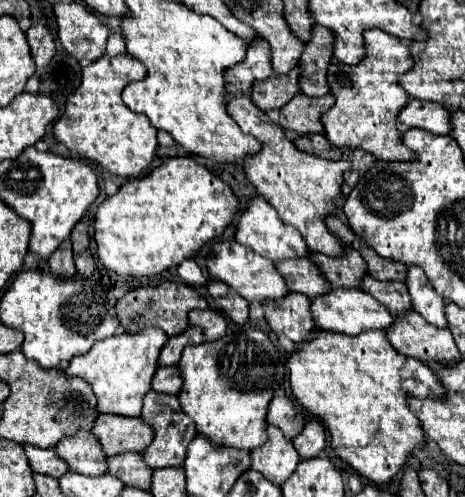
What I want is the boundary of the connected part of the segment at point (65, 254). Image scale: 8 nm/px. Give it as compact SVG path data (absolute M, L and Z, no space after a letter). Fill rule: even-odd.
M70 240L62 242L60 248L48 258L48 264L50 264L52 274L62 276L62 278L72 278L76 274L76 266L72 260L72 242Z

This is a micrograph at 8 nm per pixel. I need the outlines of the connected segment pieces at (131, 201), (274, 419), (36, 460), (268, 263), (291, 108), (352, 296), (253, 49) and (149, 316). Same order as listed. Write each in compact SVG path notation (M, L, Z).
M166 158L162 166L152 170L144 178L128 180L118 194L108 196L94 218L94 238L98 256L104 266L124 276L154 276L168 268L178 266L186 258L194 258L198 250L210 240L224 234L234 214L238 212L238 198L220 178L210 174L204 166L192 158Z
M278 392L268 408L268 424L278 426L286 438L296 438L306 426L306 412L292 398Z
M24 446L24 450L28 454L28 460L30 460L30 466L34 472L48 474L52 478L60 478L70 470L66 460L60 458L56 454L56 450L42 450L36 446Z
M216 242L214 250L216 250L216 256L210 254L206 260L212 278L226 282L232 290L236 290L248 302L252 302L252 300L258 300L258 302L282 300L284 296L290 294L286 280L280 276L280 272L276 270L272 260L258 256L254 250L248 250L246 246L242 246L238 242Z
M298 94L278 112L278 124L284 130L294 130L298 134L324 134L322 116L334 104L334 96L326 94L322 98L310 98Z
M336 288L320 298L314 298L312 300L312 316L314 316L316 324L320 324L320 328L338 332L338 334L348 334L348 336L356 336L366 330L386 332L394 322L394 316L376 298L372 298L364 290L352 290L352 288L348 288L348 290Z
M258 38L252 46L248 46L248 60L240 62L240 66L234 66L226 70L226 82L234 86L240 96L252 96L250 88L258 80L266 80L274 76L272 70L272 54L270 46L264 38Z
M162 282L156 288L136 288L130 290L124 298L118 300L116 312L120 326L126 332L138 332L148 326L158 326L162 328L168 336L182 334L182 330L188 328L188 312L192 308L206 308L206 300L198 294L196 288L182 284L182 282Z

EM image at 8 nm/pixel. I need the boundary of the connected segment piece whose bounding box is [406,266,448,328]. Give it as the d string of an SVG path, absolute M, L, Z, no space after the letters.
M408 266L406 286L408 286L408 292L412 296L414 310L422 318L426 318L430 324L434 324L438 328L446 328L448 326L446 316L444 316L446 300L432 288L424 270L420 270L418 266Z

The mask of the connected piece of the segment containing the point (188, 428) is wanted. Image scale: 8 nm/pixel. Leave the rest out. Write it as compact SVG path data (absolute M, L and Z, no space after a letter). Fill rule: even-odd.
M150 390L144 398L144 408L142 408L142 416L144 422L148 422L154 430L156 436L152 440L152 444L144 450L144 460L154 466L154 468L166 468L166 466L182 466L184 458L186 458L186 450L188 444L192 442L192 438L198 434L196 432L196 424L192 422L192 418L188 418L182 412L180 400L174 394L162 394L162 392L154 392Z

